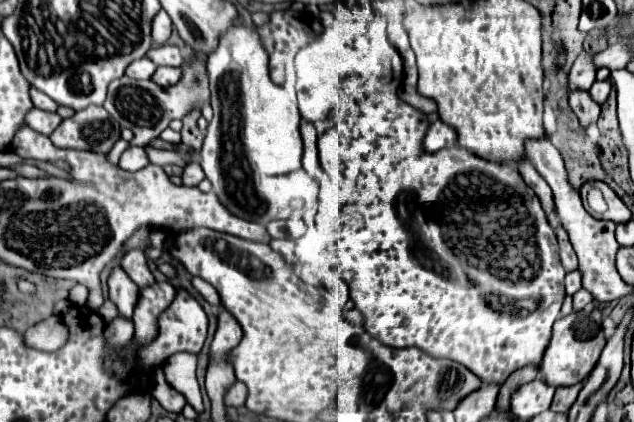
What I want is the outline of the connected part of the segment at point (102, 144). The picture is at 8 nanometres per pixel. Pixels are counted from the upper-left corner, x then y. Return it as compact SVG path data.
M90 105L64 119L50 135L50 141L62 149L80 149L94 153L108 153L120 139L122 127L104 111L104 107Z

